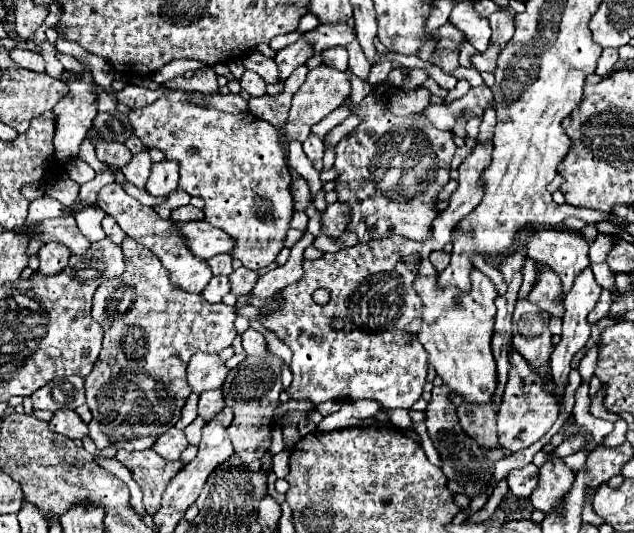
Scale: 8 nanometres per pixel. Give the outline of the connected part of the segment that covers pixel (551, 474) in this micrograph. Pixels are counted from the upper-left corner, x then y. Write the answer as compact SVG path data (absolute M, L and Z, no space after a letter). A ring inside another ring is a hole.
M553 455L553 459L539 469L537 491L533 491L533 495L529 497L533 507L545 515L553 513L561 505L563 497L571 491L573 481L573 471L565 467L557 455Z

